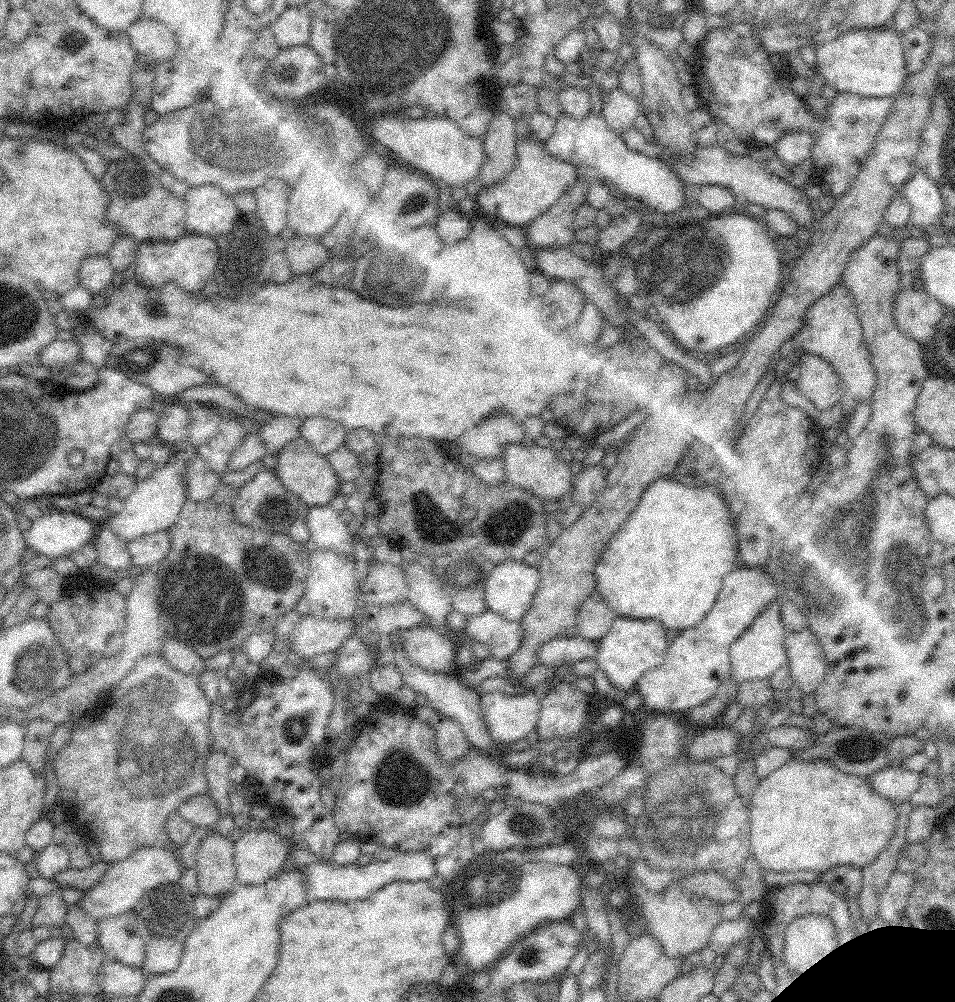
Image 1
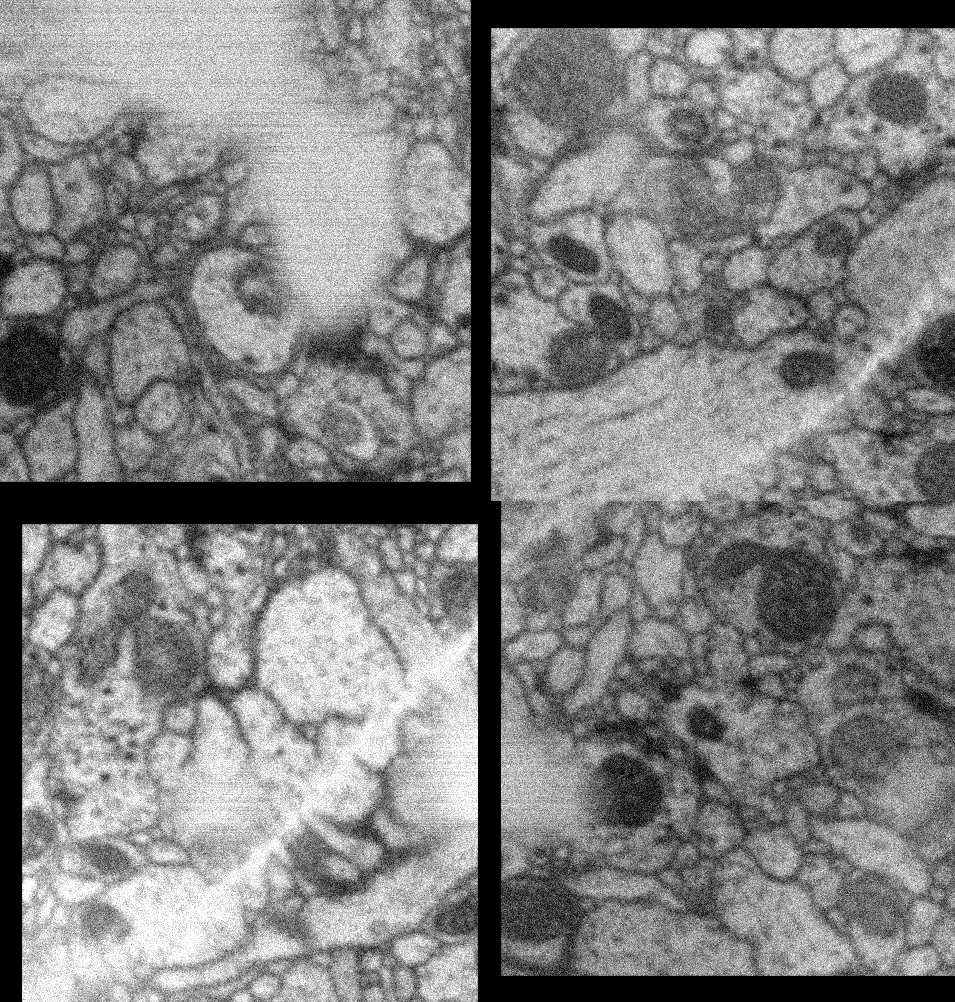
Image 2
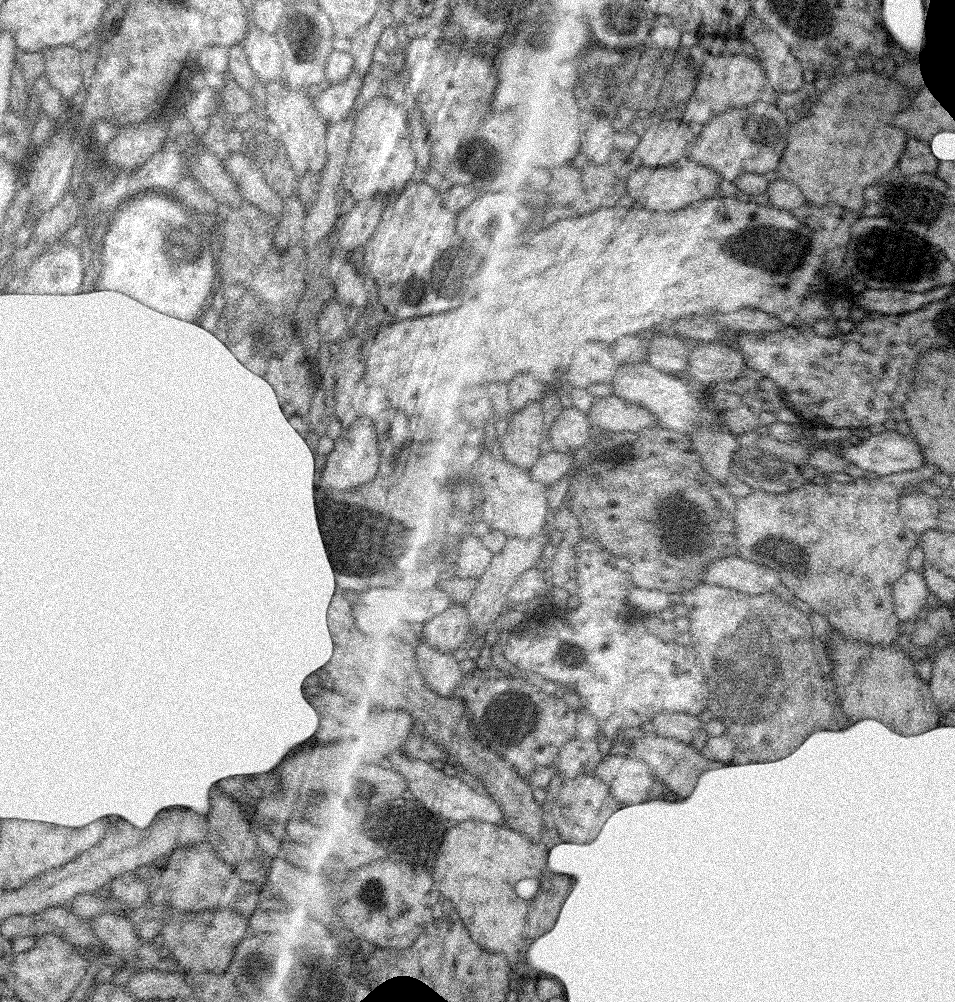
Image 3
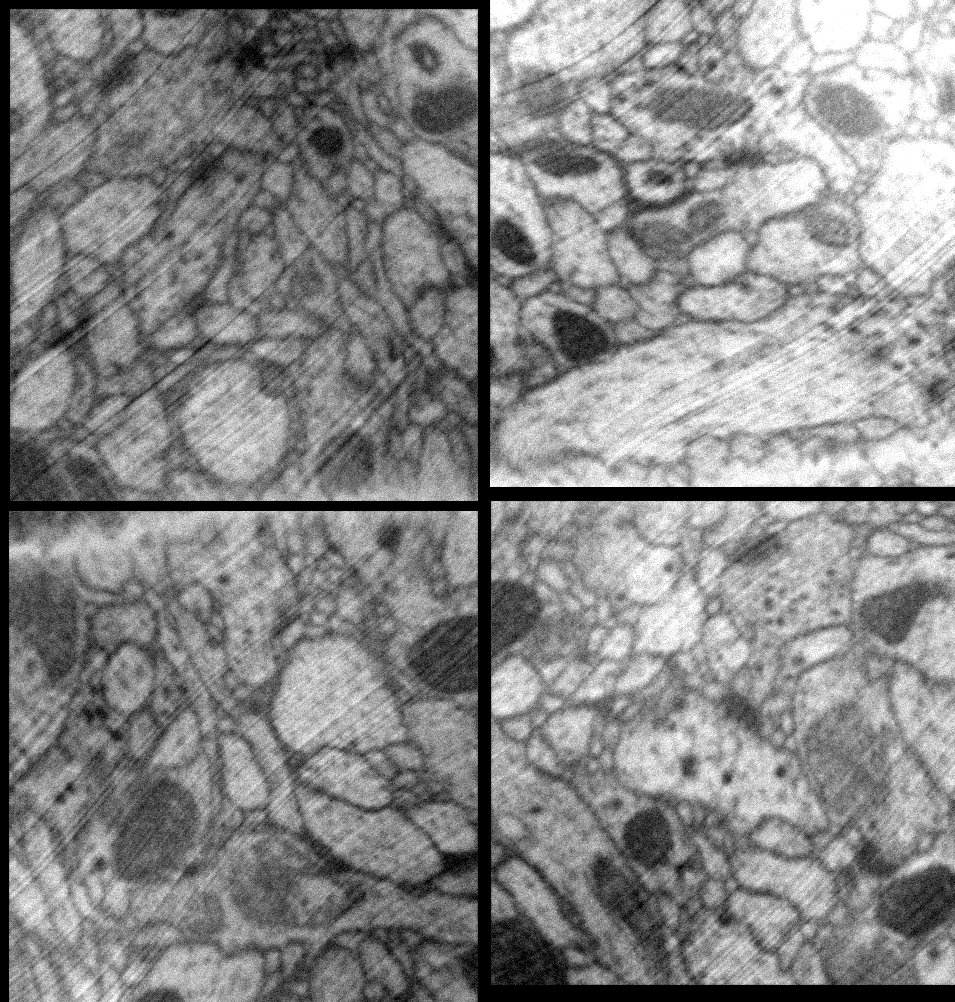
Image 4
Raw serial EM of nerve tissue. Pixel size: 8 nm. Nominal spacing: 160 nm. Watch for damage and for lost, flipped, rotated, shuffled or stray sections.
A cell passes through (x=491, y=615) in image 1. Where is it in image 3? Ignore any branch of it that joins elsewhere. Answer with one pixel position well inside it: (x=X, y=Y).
(x=417, y=608)

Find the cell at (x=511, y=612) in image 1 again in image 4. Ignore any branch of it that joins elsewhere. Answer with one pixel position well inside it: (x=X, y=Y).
(x=513, y=692)

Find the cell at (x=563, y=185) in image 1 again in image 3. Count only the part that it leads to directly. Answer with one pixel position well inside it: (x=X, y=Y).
(x=379, y=160)

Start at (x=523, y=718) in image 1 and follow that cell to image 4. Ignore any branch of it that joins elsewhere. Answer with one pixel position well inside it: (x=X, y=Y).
(x=445, y=821)

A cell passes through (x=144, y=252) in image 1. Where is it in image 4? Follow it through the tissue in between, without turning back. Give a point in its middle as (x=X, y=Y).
(x=751, y=298)

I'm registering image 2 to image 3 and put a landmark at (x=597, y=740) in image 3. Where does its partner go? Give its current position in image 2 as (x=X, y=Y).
(x=732, y=804)

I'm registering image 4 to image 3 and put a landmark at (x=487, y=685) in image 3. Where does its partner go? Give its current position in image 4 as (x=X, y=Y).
(x=616, y=807)

